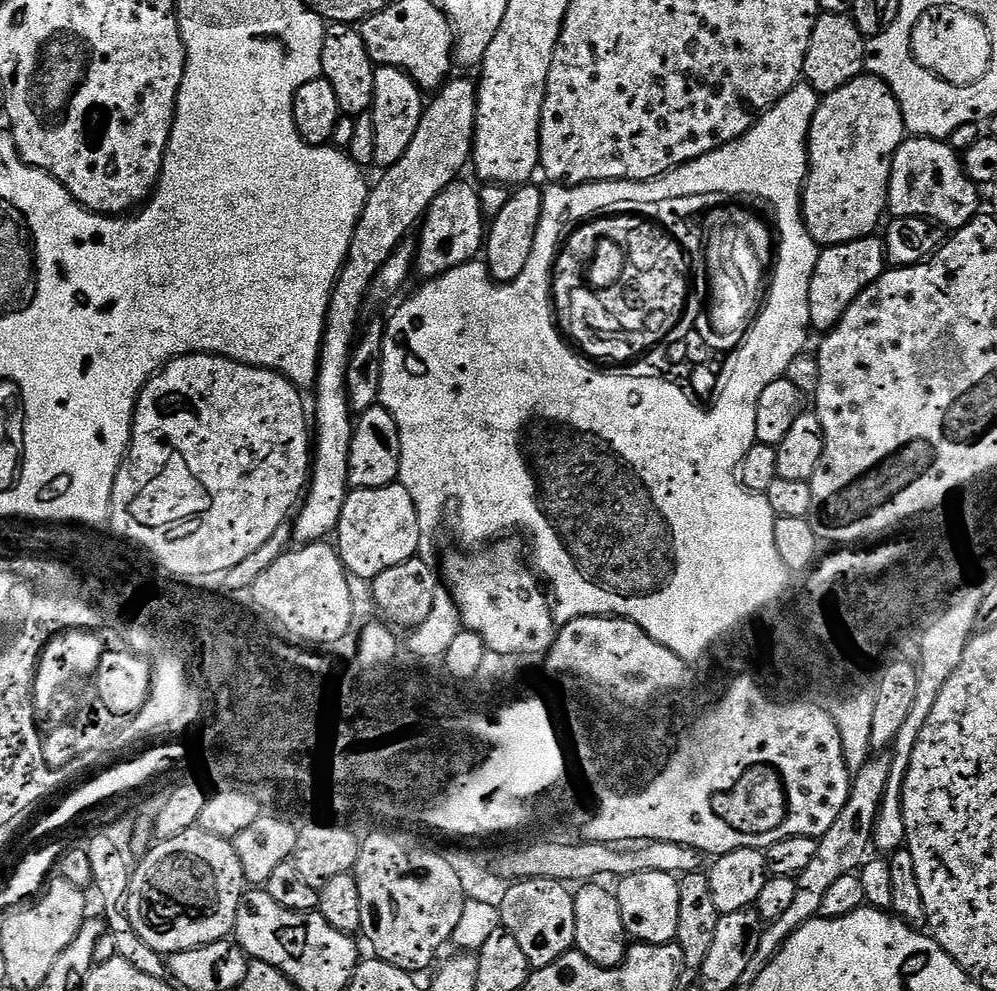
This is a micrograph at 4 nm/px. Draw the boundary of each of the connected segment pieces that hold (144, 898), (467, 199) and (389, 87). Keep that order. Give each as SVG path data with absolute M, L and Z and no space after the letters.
M197 826L169 840L153 843L139 859L140 865L136 864L131 873L127 911L142 942L158 953L169 954L227 941L233 935L238 906L246 891L246 881L236 845L231 839Z
M458 178L428 207L419 227L418 247L416 250L415 275L420 278L440 276L458 266L468 264L481 255L486 244L486 217L482 210L477 185L467 184Z
M387 66L377 67L374 82L374 102L372 103L371 118L374 122L374 158L375 167L383 170L394 166L410 142L414 142L414 133L418 130L418 122L426 107L425 93L400 68Z

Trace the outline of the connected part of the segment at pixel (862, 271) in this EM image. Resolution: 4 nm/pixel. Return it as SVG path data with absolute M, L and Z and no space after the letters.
M879 235L863 236L854 242L829 244L821 251L810 278L810 322L815 331L827 334L850 310L850 306L886 270L884 242Z

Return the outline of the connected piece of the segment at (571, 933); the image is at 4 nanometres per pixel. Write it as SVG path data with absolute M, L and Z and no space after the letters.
M520 878L506 890L499 910L502 927L518 941L518 946L526 953L533 969L550 966L576 946L576 926L574 924L575 895L568 892L569 885L558 880Z

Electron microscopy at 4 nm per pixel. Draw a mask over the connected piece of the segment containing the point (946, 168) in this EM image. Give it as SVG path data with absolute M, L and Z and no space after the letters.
M918 136L905 139L896 153L892 155L892 173L888 183L887 211L893 217L925 216L928 220L935 220L937 224L948 230L965 228L975 216L981 215L981 189L965 172L961 157L951 143L944 140L934 140L930 136Z

